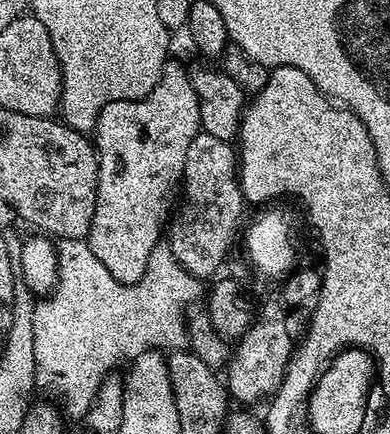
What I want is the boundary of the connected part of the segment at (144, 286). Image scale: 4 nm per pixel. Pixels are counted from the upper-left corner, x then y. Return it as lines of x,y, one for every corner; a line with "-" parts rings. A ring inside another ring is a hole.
60,239
55,243
55,252
59,258
59,284
55,287
55,290
50,295
40,298
36,305
36,313
33,315
33,332
34,332
34,356
36,357
36,388
43,389
48,387
57,398
58,402
65,408
67,406
66,414
68,416
76,415
76,417
82,417
86,415
90,409
92,403
96,402
96,395
98,389
103,384
103,380
112,374
116,369
115,366
118,363
126,364
135,358
136,355
145,353
149,349
163,349
166,343
172,343
170,346
175,349
182,348
183,342
187,339
187,331
183,328
183,303
195,303
204,298
205,287
203,287
196,276
190,275
184,267
176,261
171,252
170,242
160,241
155,246
153,253
149,257
149,265
145,269
145,273
141,277
141,281
136,283
119,283
109,273
109,269
105,269
105,265
101,265
101,261
97,261
97,257
93,257
93,249
88,245
86,239

